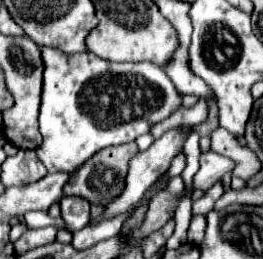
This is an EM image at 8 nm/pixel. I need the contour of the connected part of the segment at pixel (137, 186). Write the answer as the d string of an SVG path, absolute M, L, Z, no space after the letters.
M189 125L169 129L169 131L167 131L163 137L159 137L147 151L137 153L137 155L129 161L129 173L127 173L125 191L121 193L119 199L115 199L113 203L109 203L109 205L105 207L105 213L101 215L101 219L109 219L109 217L115 217L115 215L121 215L121 213L125 213L133 203L137 203L137 201L143 197L143 193L169 169L173 157L175 157L177 153L181 153L183 143L185 143L185 139L187 139L187 135L189 135L191 131L193 131L193 127L189 127Z

